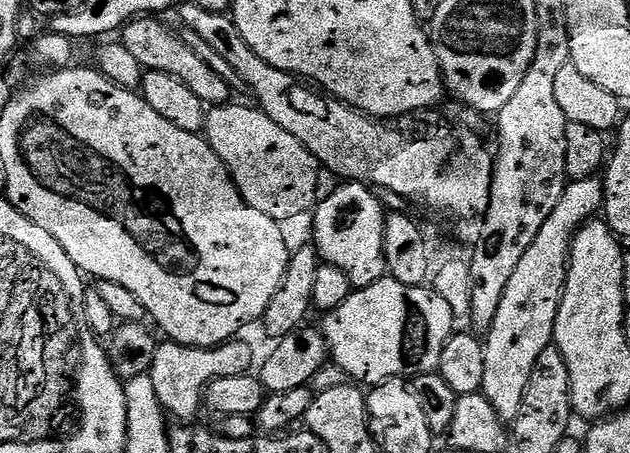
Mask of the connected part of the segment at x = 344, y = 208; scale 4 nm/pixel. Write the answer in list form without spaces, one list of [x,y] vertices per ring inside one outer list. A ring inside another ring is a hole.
[[[343,181],[314,208],[315,239],[313,246],[323,263],[333,265],[349,277],[352,288],[368,287],[387,275],[383,238],[385,210],[368,184],[362,181]]]

